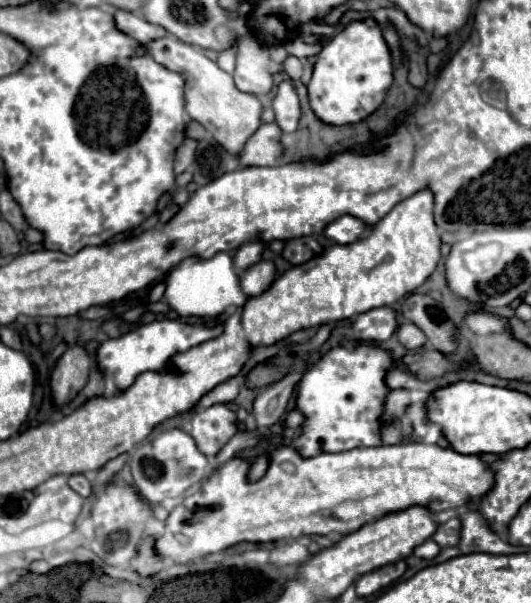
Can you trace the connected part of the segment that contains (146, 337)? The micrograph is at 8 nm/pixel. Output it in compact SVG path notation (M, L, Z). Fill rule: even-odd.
M220 313L218 321L214 327L206 327L206 325L190 325L190 323L182 323L182 321L152 321L148 325L142 325L130 333L120 335L118 339L108 339L104 341L98 351L94 353L94 359L100 367L100 373L104 375L104 379L112 379L118 391L128 389L134 379L144 373L144 371L166 371L170 359L176 353L184 353L190 347L196 347L208 339L214 339L222 333L224 321L228 319L228 313Z

